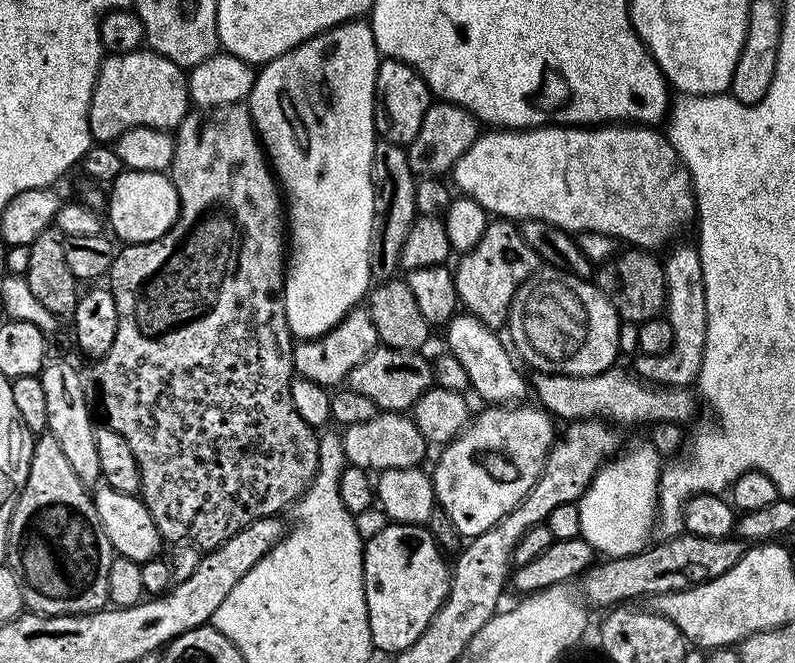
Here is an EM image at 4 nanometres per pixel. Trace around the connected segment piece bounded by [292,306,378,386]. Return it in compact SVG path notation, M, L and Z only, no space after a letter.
M357 306L346 313L326 334L312 340L301 340L292 349L292 366L296 376L310 378L325 386L340 386L347 381L350 370L358 366L378 346L374 322L367 307Z

